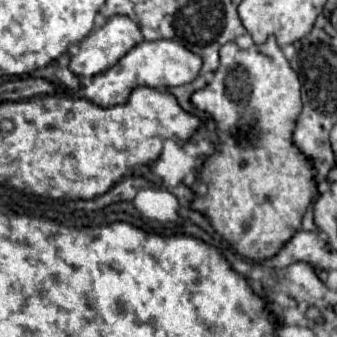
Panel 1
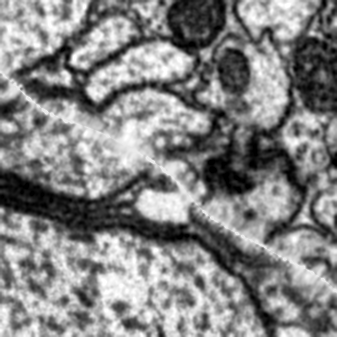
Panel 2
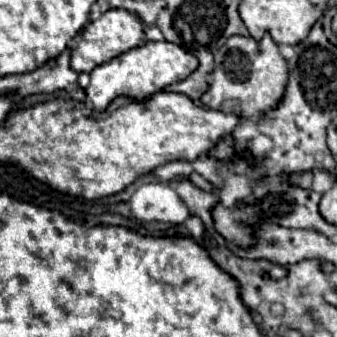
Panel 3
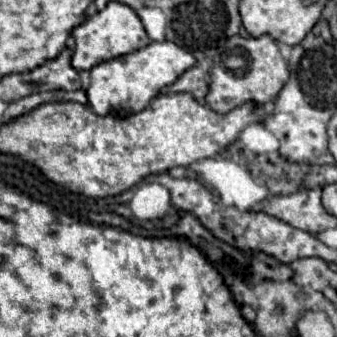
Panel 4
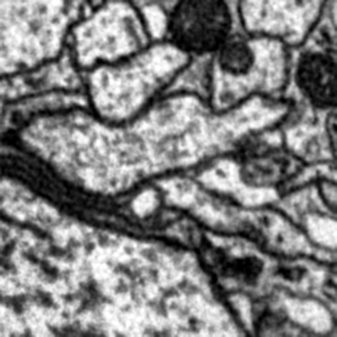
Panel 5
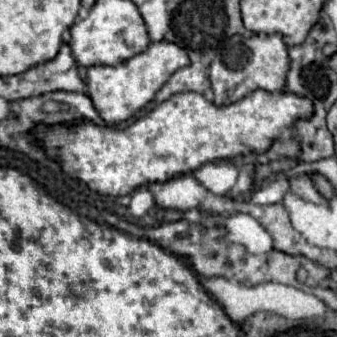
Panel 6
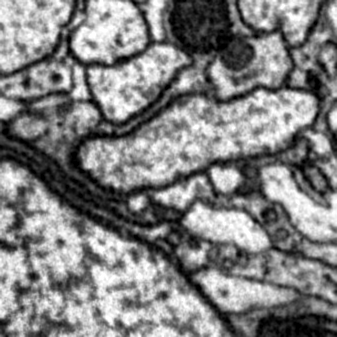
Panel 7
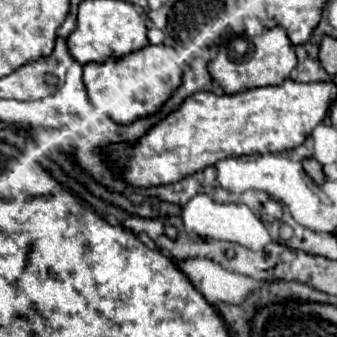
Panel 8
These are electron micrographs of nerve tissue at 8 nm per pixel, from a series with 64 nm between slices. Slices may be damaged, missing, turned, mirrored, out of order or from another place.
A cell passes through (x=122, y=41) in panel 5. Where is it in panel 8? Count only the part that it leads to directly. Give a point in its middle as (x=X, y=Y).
(x=108, y=28)

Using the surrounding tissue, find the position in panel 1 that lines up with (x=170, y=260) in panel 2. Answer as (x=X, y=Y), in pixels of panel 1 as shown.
(x=167, y=258)

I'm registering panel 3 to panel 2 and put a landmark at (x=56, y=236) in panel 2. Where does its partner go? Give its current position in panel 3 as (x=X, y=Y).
(x=53, y=234)

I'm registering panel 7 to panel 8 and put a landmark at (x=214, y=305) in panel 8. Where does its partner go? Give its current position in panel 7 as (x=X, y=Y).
(x=211, y=307)

